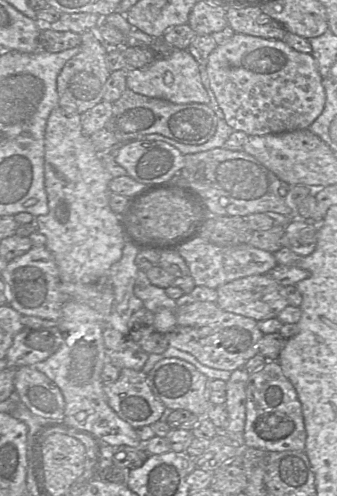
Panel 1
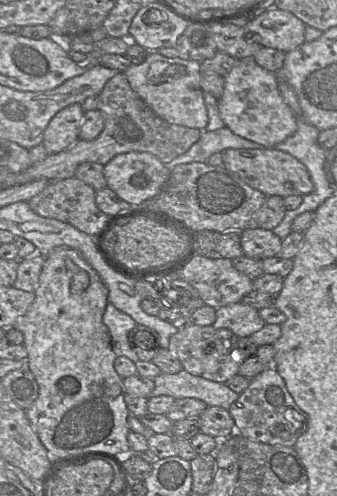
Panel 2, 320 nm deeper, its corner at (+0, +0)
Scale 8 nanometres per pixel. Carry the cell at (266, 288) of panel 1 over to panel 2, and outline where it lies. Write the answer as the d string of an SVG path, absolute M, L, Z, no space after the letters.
M240 301L216 309L215 328L228 328L238 337L249 337L265 322L254 307Z

